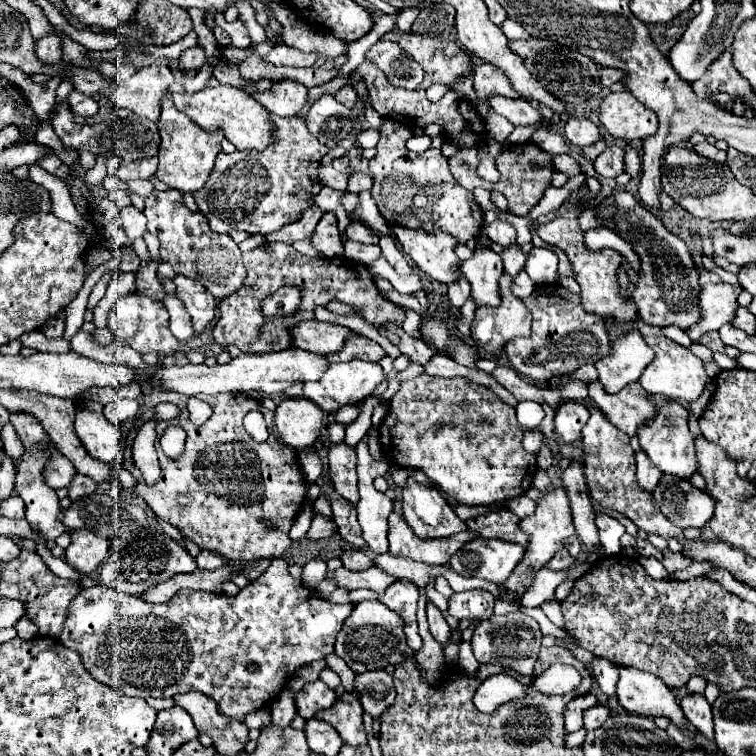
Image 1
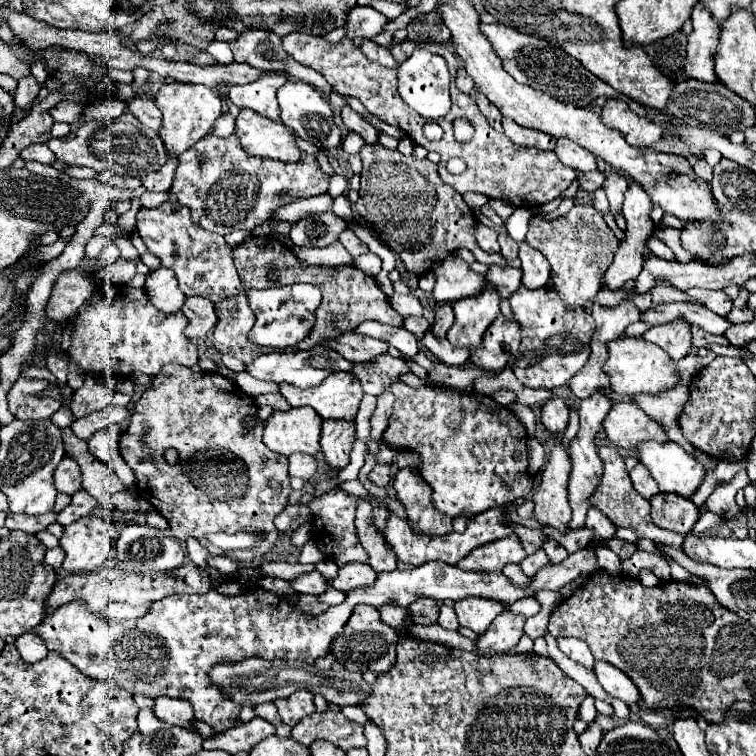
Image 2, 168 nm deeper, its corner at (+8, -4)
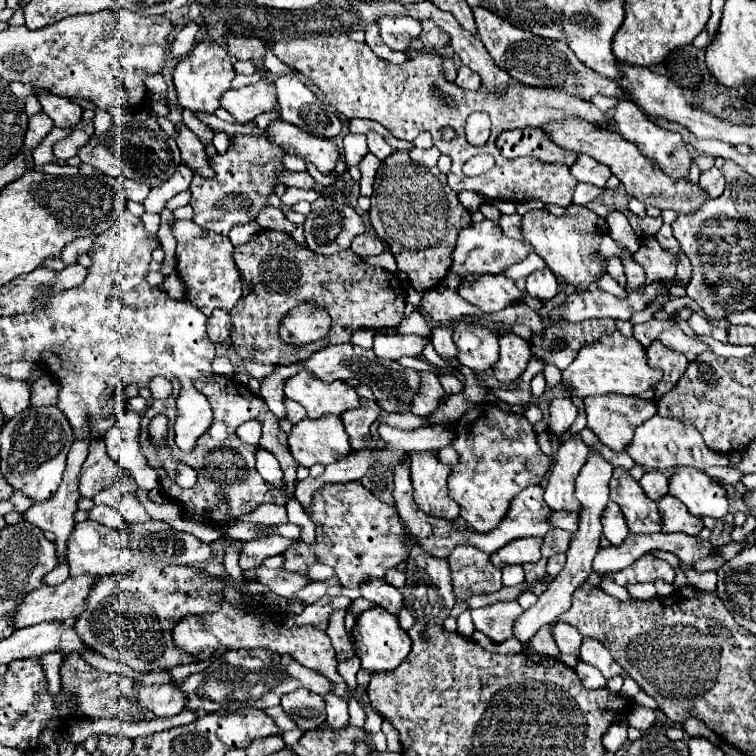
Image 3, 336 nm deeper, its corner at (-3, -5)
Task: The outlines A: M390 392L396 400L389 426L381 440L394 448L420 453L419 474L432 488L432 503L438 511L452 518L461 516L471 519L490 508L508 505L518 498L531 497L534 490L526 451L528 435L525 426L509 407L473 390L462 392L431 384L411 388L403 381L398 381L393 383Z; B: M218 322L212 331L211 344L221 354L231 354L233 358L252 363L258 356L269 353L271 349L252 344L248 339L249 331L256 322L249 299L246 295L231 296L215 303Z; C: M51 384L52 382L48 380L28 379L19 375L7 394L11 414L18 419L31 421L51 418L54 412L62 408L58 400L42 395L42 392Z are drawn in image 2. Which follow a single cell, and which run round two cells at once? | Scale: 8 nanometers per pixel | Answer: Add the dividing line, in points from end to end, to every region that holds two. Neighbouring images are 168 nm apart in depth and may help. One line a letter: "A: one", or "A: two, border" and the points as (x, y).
A: one
B: one
C: one

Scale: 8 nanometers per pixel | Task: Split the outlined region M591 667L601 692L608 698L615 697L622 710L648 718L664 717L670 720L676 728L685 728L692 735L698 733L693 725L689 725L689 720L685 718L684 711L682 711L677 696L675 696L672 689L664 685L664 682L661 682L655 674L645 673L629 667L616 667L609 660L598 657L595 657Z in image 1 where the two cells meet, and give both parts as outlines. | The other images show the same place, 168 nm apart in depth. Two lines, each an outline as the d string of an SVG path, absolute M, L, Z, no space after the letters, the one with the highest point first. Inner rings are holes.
M595 657L593 668L593 675L600 686L601 692L608 698L615 697L617 688L617 679L619 679L619 667L614 666L609 660Z
M619 667L615 698L620 703L622 710L628 713L640 714L648 718L664 717L670 720L676 728L685 728L692 735L698 733L693 725L689 725L689 720L685 718L684 711L682 711L677 696L675 696L672 689L664 685L664 682L661 682L655 674L645 673L629 667Z

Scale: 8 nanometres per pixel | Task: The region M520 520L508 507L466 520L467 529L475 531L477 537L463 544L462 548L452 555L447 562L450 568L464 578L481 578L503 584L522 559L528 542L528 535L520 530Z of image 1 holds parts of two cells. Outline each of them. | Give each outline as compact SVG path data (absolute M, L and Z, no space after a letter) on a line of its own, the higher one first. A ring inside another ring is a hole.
M503 507L497 512L488 512L480 516L469 518L465 521L468 530L473 530L477 537L499 538L505 542L512 542L526 547L528 535L520 530L516 514L513 514L508 507Z
M476 537L463 544L462 548L453 554L447 563L452 570L464 578L481 578L488 582L503 584L522 559L524 551L525 547L520 544L505 542L499 538Z

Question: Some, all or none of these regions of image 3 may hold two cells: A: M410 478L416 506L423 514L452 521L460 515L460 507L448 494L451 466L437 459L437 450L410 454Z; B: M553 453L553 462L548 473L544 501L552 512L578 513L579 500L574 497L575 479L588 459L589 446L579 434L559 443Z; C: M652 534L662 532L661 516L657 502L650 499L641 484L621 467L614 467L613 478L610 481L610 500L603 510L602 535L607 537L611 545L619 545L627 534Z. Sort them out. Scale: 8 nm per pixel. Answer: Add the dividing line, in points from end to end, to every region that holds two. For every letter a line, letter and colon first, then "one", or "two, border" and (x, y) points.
A: one
B: one
C: two, border (609, 500), (619, 508), (630, 531)

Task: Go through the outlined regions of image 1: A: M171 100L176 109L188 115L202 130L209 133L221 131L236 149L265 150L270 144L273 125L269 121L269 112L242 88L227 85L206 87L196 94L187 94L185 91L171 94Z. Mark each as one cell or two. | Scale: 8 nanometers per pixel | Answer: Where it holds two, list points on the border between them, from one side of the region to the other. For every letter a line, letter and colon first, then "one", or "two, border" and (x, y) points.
A: one

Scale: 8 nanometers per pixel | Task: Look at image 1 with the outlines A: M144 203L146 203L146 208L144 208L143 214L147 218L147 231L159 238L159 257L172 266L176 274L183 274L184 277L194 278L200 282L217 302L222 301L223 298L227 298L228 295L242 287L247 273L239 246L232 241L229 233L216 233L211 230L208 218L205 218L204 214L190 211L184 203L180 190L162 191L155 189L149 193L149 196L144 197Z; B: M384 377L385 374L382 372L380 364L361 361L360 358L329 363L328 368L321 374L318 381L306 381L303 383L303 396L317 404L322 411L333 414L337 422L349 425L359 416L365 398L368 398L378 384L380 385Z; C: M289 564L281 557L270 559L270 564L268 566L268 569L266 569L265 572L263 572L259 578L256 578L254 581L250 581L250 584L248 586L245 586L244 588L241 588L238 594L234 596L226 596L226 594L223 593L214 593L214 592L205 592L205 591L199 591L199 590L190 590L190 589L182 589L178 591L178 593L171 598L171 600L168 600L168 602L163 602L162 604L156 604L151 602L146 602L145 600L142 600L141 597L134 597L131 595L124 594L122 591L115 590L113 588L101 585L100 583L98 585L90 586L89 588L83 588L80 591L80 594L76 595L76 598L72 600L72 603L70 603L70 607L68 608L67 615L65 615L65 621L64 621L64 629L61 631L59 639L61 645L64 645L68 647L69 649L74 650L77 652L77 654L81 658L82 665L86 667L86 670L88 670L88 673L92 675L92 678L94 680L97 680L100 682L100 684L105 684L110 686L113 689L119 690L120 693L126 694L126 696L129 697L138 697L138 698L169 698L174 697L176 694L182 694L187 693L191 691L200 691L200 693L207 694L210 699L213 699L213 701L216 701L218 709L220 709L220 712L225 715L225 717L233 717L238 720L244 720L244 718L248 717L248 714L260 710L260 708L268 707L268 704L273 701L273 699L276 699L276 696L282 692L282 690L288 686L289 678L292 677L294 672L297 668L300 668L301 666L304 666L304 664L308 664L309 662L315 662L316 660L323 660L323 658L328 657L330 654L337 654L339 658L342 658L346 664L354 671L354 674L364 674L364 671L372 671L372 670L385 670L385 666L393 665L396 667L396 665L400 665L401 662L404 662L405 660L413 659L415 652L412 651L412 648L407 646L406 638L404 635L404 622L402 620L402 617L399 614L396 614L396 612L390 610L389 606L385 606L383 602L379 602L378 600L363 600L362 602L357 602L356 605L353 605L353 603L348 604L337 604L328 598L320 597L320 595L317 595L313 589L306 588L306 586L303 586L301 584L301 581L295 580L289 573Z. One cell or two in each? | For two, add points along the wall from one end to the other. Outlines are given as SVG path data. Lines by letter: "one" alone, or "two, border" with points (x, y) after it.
A: one
B: two, border (362, 401), (353, 401), (342, 405), (334, 414)
C: two, border (353, 605), (350, 613), (343, 620), (339, 631), (335, 635), (333, 653)

